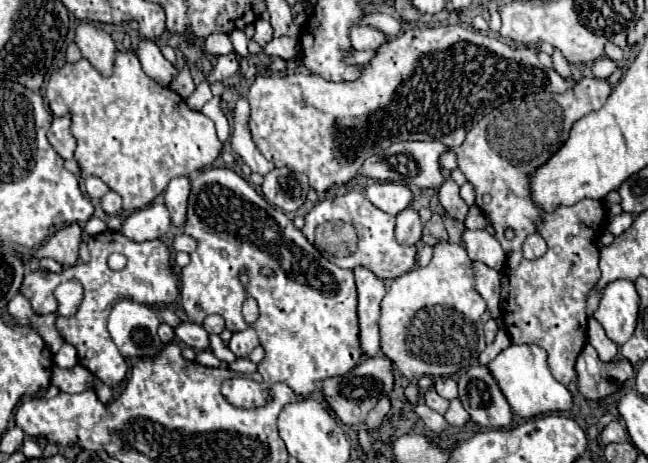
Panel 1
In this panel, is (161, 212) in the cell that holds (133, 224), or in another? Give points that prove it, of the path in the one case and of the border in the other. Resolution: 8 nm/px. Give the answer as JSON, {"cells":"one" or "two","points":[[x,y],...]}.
{"cells":"one","points":[[148,213]]}

